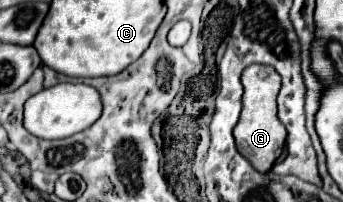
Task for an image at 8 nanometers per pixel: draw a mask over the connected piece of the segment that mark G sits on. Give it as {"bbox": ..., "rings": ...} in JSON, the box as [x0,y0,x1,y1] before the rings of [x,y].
{"bbox":[234,64,286,174],"rings":[[[252,64],[242,74],[242,86],[244,86],[244,108],[240,114],[240,120],[234,128],[234,140],[236,150],[262,174],[270,172],[278,156],[282,154],[284,142],[286,142],[286,128],[278,120],[276,112],[276,96],[280,90],[280,74],[272,66]]]}

